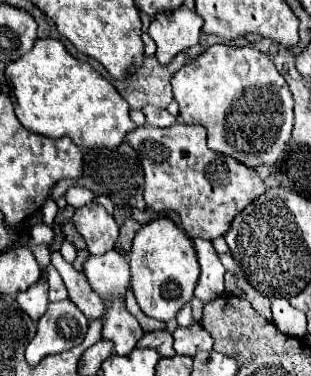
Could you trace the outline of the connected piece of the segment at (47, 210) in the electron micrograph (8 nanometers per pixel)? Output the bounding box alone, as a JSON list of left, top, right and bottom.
[41,199,59,226]

